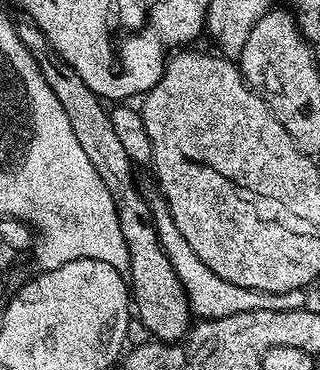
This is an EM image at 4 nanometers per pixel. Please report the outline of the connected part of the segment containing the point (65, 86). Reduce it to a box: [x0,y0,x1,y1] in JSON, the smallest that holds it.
[17,21,191,344]

